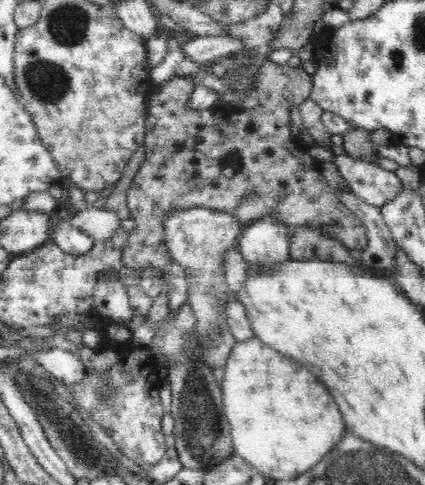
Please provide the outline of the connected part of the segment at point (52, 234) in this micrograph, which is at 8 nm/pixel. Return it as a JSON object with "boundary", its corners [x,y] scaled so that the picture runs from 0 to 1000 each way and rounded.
{"boundary":[[[153,452],[136,454],[136,460],[118,470],[113,491],[151,520],[172,526],[195,526],[226,503],[226,495],[216,487],[169,466],[169,460]]]}

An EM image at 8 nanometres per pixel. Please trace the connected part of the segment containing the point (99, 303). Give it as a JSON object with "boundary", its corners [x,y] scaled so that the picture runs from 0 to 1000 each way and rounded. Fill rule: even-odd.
{"boundary":[[[264,555],[228,577],[219,602],[226,606],[216,610],[216,627],[233,656],[254,654],[280,670],[296,670],[315,656],[296,588],[273,571],[273,563],[264,563]]]}

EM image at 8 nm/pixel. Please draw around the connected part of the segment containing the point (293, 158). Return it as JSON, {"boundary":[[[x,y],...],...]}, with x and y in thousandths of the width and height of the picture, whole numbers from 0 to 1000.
{"boundary":[[[621,126],[602,155],[609,175],[609,200],[626,210],[593,225],[553,227],[513,223],[447,225],[442,206],[456,192],[466,163],[449,159],[405,159],[402,165],[362,175],[362,194],[353,194],[341,247],[344,276],[334,303],[344,309],[344,326],[313,363],[301,390],[301,431],[306,449],[315,452],[320,470],[296,478],[301,495],[287,511],[287,538],[306,555],[362,551],[376,573],[395,588],[395,633],[400,641],[440,621],[442,579],[438,563],[402,530],[412,520],[407,507],[391,499],[384,480],[384,439],[414,431],[440,431],[454,425],[480,425],[508,435],[551,439],[555,456],[574,466],[621,443],[645,443],[664,456],[689,489],[706,468],[748,472],[762,485],[776,485],[824,513],[861,511],[866,489],[856,460],[791,404],[786,390],[753,359],[753,334],[727,322],[727,305],[704,297],[682,272],[682,223],[689,214],[711,219],[734,190],[734,161],[711,138],[682,140],[678,134],[645,132]]]}

